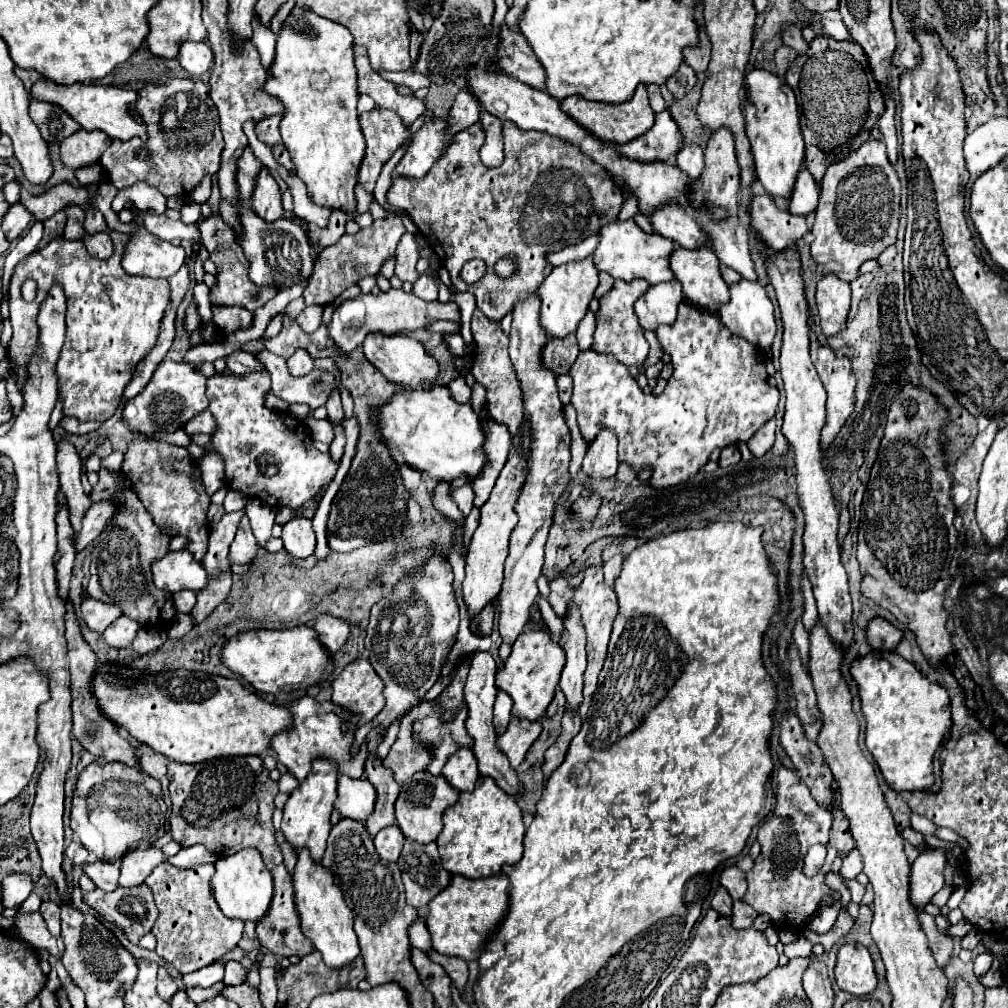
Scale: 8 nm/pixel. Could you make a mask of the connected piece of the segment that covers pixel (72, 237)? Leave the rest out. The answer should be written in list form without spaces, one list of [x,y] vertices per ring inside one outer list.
[[[70,205],[70,207],[66,207],[66,213],[68,213],[68,223],[66,223],[66,229],[64,229],[64,237],[68,241],[76,241],[76,239],[86,237],[84,209],[76,207],[76,205]]]

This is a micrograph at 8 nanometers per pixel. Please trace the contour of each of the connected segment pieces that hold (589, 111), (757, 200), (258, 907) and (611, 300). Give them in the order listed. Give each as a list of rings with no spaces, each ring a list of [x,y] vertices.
[[[640,85],[632,97],[632,101],[628,103],[620,103],[620,105],[608,105],[608,103],[598,103],[598,101],[586,101],[580,99],[580,95],[572,95],[568,99],[564,99],[560,103],[560,109],[572,117],[578,125],[582,125],[590,135],[598,137],[604,143],[612,143],[612,145],[624,145],[632,139],[636,139],[638,135],[646,133],[652,125],[654,125],[654,111],[650,109],[648,103],[648,95],[646,95],[646,87]]]
[[[754,197],[750,203],[750,231],[758,233],[770,249],[784,251],[808,233],[808,225],[806,215],[792,215],[786,209],[778,209],[778,205],[770,201],[770,197]]]
[[[242,849],[234,855],[220,857],[216,861],[216,875],[212,877],[212,893],[224,915],[230,919],[254,921],[264,917],[268,903],[272,901],[272,873],[266,869],[258,849]]]
[[[634,279],[632,283],[614,281],[614,287],[600,299],[600,311],[596,313],[596,333],[594,333],[594,349],[600,353],[612,353],[620,363],[628,367],[638,367],[644,363],[648,355],[648,343],[644,339],[644,329],[638,323],[634,313],[634,303],[650,289],[644,279]]]

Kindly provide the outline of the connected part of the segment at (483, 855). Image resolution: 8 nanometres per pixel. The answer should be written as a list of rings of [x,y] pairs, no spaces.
[[[480,777],[474,791],[460,793],[456,805],[444,811],[442,821],[444,827],[436,843],[444,869],[454,875],[470,879],[490,877],[498,875],[502,865],[518,863],[522,859],[522,839],[526,833],[522,809],[516,805],[512,795],[496,785],[494,779]]]

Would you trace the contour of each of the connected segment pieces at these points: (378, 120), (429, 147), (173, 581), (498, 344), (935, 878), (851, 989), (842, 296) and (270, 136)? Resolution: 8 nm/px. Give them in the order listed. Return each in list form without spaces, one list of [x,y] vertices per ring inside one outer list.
[[[372,109],[360,115],[360,127],[366,137],[366,159],[358,171],[358,183],[372,193],[384,163],[408,141],[412,141],[410,129],[402,119],[388,109]]]
[[[434,119],[432,123],[424,123],[412,145],[406,149],[404,157],[392,171],[392,181],[404,177],[404,179],[422,179],[434,161],[442,155],[442,143],[444,143],[444,127],[446,119]]]
[[[168,551],[164,557],[152,561],[152,581],[158,589],[176,593],[182,589],[200,591],[204,583],[208,583],[208,575],[202,563],[194,561],[192,553],[182,551]]]
[[[480,309],[472,315],[472,335],[476,343],[476,363],[472,367],[472,375],[486,389],[486,409],[488,415],[496,423],[504,423],[512,435],[520,431],[524,411],[520,407],[520,389],[516,387],[516,377],[512,371],[512,363],[508,357],[508,335],[502,331],[498,321],[488,319]]]
[[[932,849],[924,851],[914,863],[910,871],[910,903],[916,909],[922,909],[930,903],[934,893],[938,893],[944,887],[944,863],[946,863],[946,851],[944,849]]]
[[[844,943],[838,949],[836,983],[852,995],[870,995],[876,989],[874,963],[868,949],[860,943]]]
[[[826,273],[816,289],[820,327],[824,335],[836,335],[848,317],[850,309],[850,283],[834,273]]]
[[[268,117],[268,119],[262,119],[256,125],[258,139],[264,141],[268,147],[274,147],[274,145],[282,143],[282,137],[280,137],[280,131],[278,131],[278,123],[280,123],[280,117]]]

